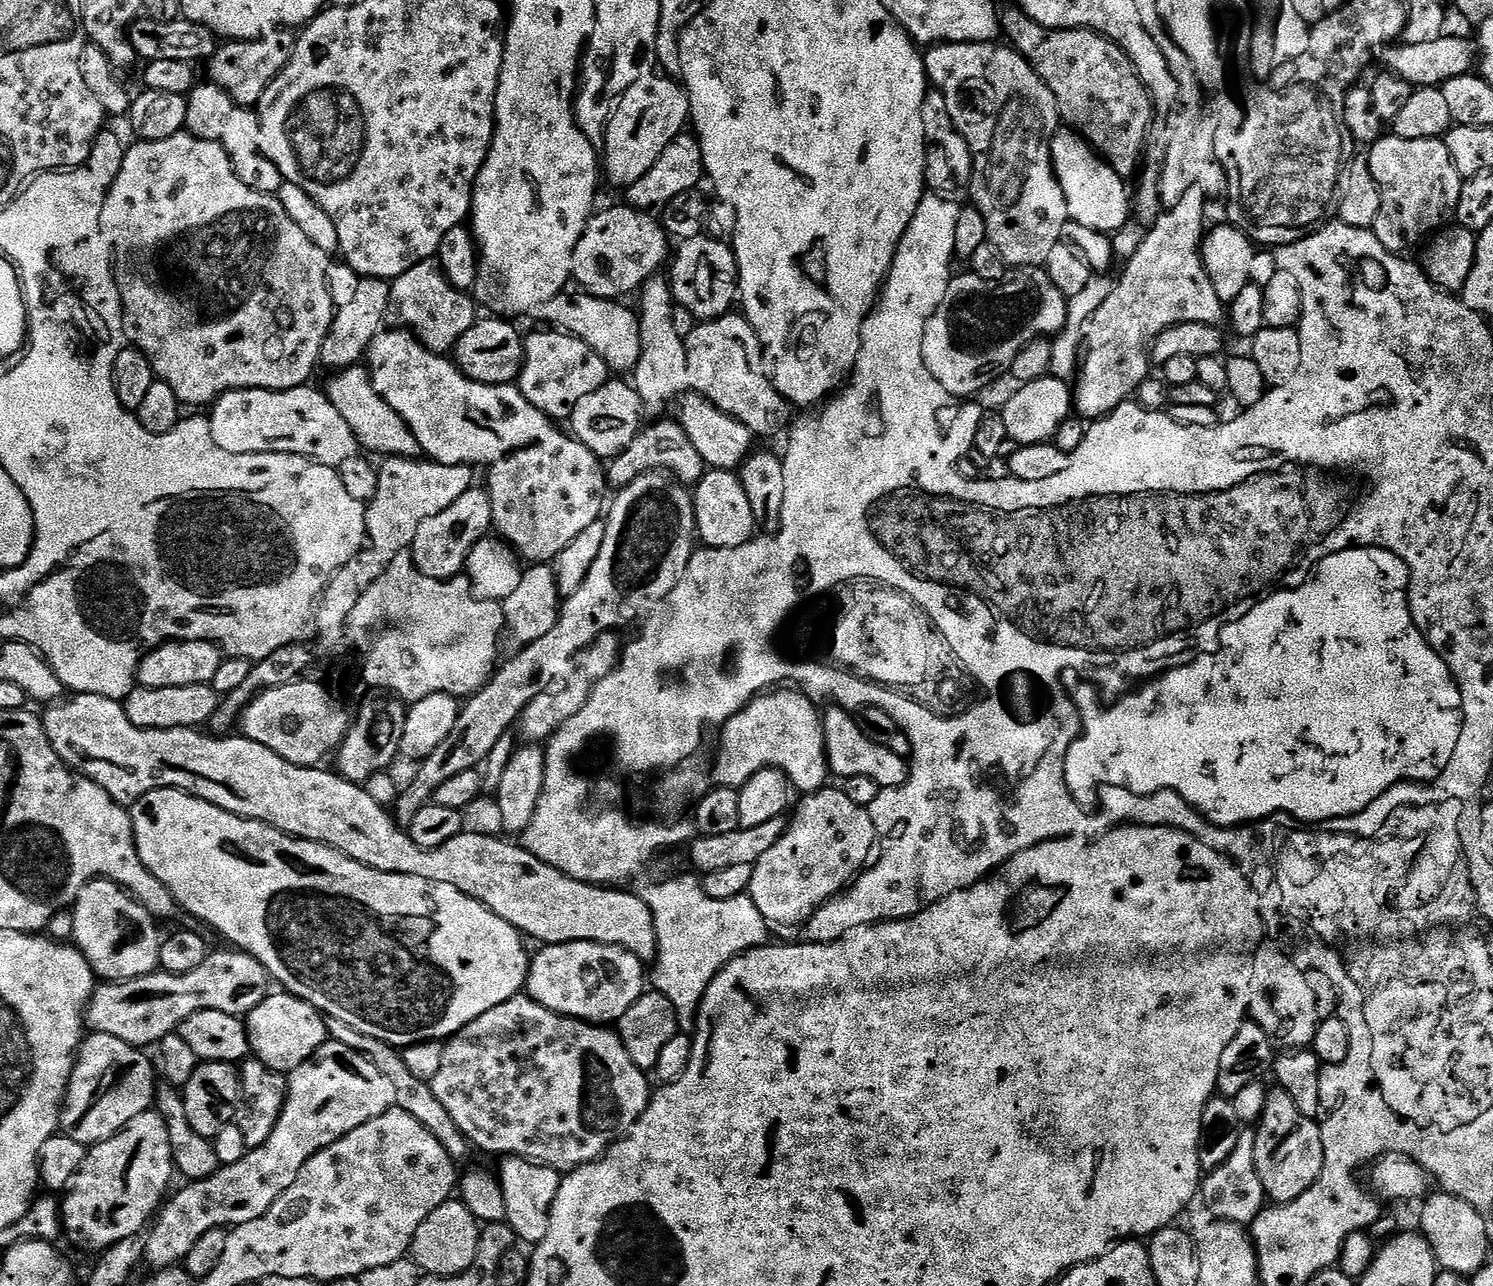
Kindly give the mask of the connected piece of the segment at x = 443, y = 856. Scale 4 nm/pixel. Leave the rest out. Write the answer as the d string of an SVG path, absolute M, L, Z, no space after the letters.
M85 692L69 695L53 703L47 710L49 712L42 716L44 729L64 763L72 771L102 786L102 790L106 790L106 794L110 794L110 798L120 804L131 806L155 788L177 788L230 814L241 816L244 820L257 820L288 836L330 846L362 862L367 868L454 886L462 894L482 902L482 906L498 914L502 922L510 922L510 926L518 929L529 941L541 940L539 943L544 946L566 942L616 944L645 962L655 959L657 944L653 918L646 902L636 892L624 892L628 890L587 884L570 878L557 868L534 858L519 843L507 844L496 836L465 830L437 848L414 846L407 831L397 825L393 813L389 809L387 812L384 809L387 807L375 800L368 793L367 787L351 784L335 771L323 772L325 769L320 766L294 766L286 762L286 758L278 758L274 750L266 750L266 746L247 740L243 734L224 734L217 738L212 734L203 736L203 731L194 728L139 728L126 718L121 701Z

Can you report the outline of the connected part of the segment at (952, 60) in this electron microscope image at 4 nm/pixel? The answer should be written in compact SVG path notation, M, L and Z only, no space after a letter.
M1000 42L937 44L929 47L923 53L922 59L931 87L938 90L942 98L946 100L946 108L949 110L950 118L953 120L955 135L961 136L967 142L968 149L972 155L972 178L970 181L972 200L970 200L970 204L971 207L976 208L982 214L982 222L986 224L986 234L988 235L987 243L992 244L994 250L1003 258L1004 263L1013 269L1024 268L1020 270L1032 270L1037 266L1044 265L1046 254L1050 254L1050 250L1054 250L1054 246L1061 243L1062 226L1069 222L1066 198L1062 194L1062 186L1056 181L1056 171L1052 168L1052 133L1057 131L1058 128L1058 113L1054 94L1042 82L1042 78L1038 78L1035 70L1028 65L1027 60L1015 48L1001 44Z

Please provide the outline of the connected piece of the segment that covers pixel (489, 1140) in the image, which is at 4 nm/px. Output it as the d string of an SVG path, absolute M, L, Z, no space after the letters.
M521 994L502 1002L502 1006L494 1006L494 1010L486 1010L474 1022L462 1026L447 1043L444 1044L442 1054L442 1067L438 1074L430 1081L434 1090L434 1098L442 1102L442 1106L454 1118L458 1130L468 1140L473 1149L481 1148L484 1152L493 1152L496 1158L505 1156L520 1156L524 1160L532 1160L535 1164L541 1164L552 1168L561 1174L573 1172L575 1168L581 1168L583 1164L589 1164L600 1159L612 1145L618 1143L627 1136L629 1130L642 1118L650 1099L650 1087L645 1069L634 1066L630 1054L626 1054L626 1046L622 1046L619 1035L611 1027L587 1024L585 1020L572 1020L568 1016L560 1016L556 1012L546 1010L538 1002L534 1002L526 994Z

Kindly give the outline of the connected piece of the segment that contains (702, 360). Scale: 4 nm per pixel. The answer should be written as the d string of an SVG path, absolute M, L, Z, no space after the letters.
M736 315L719 316L717 320L697 323L692 332L684 337L688 382L691 391L699 396L705 396L715 408L742 422L754 434L772 432L787 418L790 405L787 400L782 399L778 390L774 390L774 386L768 380L768 374L761 360L760 343L756 337L756 331L752 328L752 323L748 321L747 315Z

